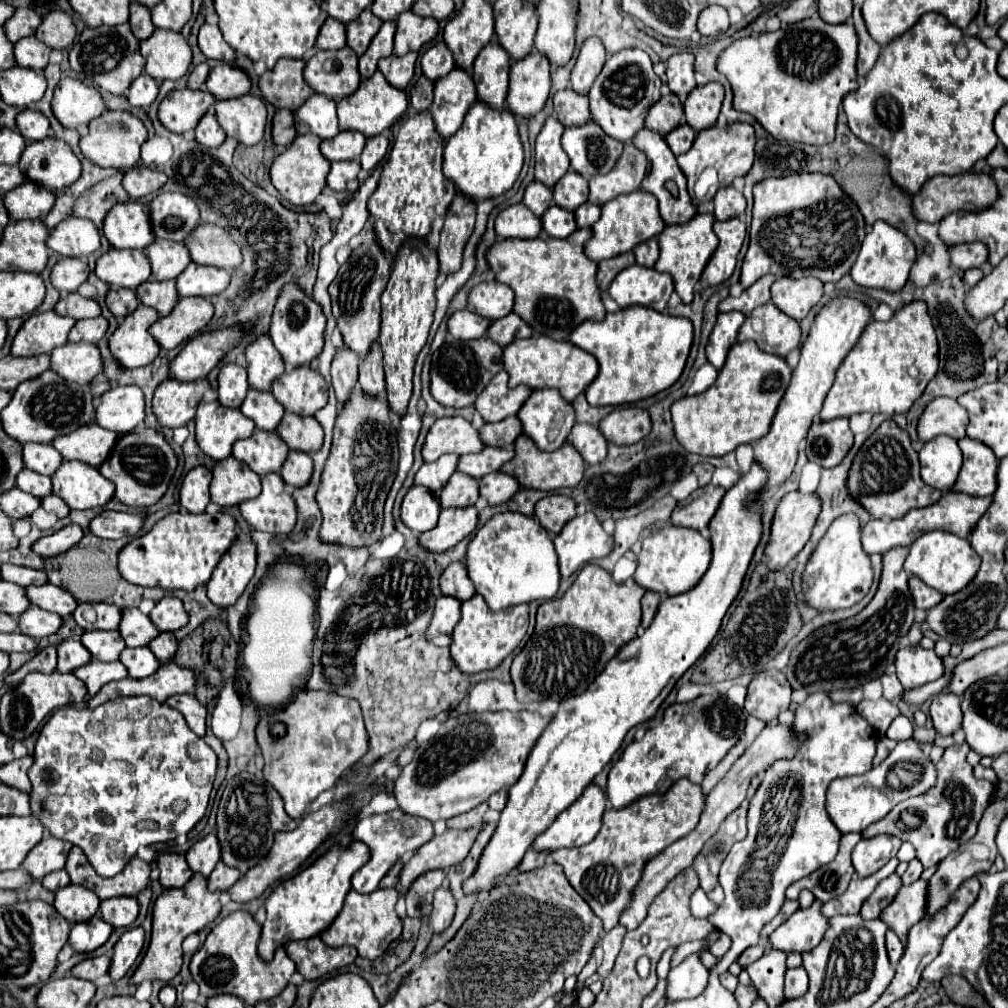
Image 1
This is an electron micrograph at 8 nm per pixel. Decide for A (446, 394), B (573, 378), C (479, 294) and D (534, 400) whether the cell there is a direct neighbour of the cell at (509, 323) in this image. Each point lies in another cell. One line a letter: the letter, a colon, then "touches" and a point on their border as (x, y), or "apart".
A: touches (494, 341)
B: touches (516, 339)
C: touches (502, 316)
D: apart

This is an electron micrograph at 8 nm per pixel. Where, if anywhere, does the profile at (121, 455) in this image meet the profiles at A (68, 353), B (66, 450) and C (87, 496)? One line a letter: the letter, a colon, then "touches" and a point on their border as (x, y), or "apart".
A: apart
B: touches (110, 452)
C: touches (108, 480)

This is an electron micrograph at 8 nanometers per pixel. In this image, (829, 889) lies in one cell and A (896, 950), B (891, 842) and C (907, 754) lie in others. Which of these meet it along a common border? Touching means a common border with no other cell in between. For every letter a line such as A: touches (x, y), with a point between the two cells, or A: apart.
A: apart
B: touches (851, 855)
C: touches (851, 832)

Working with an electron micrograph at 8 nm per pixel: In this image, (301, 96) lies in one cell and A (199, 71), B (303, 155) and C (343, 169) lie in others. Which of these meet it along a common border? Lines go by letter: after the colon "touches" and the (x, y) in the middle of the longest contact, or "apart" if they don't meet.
A: apart
B: apart
C: apart

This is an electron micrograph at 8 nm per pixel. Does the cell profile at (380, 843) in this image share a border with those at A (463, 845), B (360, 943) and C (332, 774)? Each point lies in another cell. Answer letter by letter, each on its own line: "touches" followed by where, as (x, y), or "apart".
A: touches (420, 846)
B: touches (364, 893)
C: apart

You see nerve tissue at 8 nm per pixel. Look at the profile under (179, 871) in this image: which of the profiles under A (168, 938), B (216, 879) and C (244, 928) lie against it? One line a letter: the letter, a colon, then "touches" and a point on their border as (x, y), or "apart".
A: touches (182, 885)
B: apart
C: apart

